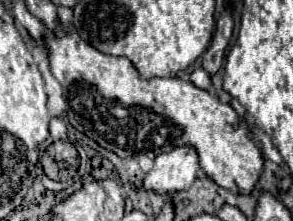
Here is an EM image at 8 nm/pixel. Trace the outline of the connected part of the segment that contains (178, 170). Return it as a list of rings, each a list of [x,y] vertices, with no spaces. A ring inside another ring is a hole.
[[[190,145],[176,147],[170,153],[162,153],[154,159],[152,171],[144,177],[144,187],[156,193],[172,195],[188,189],[198,177],[200,163],[198,153]]]

